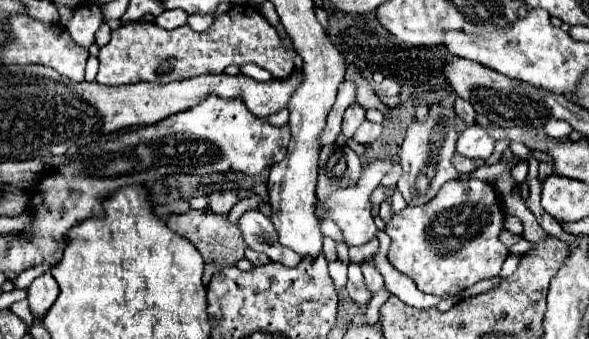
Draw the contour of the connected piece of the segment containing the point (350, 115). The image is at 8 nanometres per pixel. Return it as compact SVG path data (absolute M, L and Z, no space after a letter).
M358 103L350 105L350 107L346 109L346 113L344 113L344 119L342 119L342 133L350 139L364 119L366 119L366 109L360 107Z

